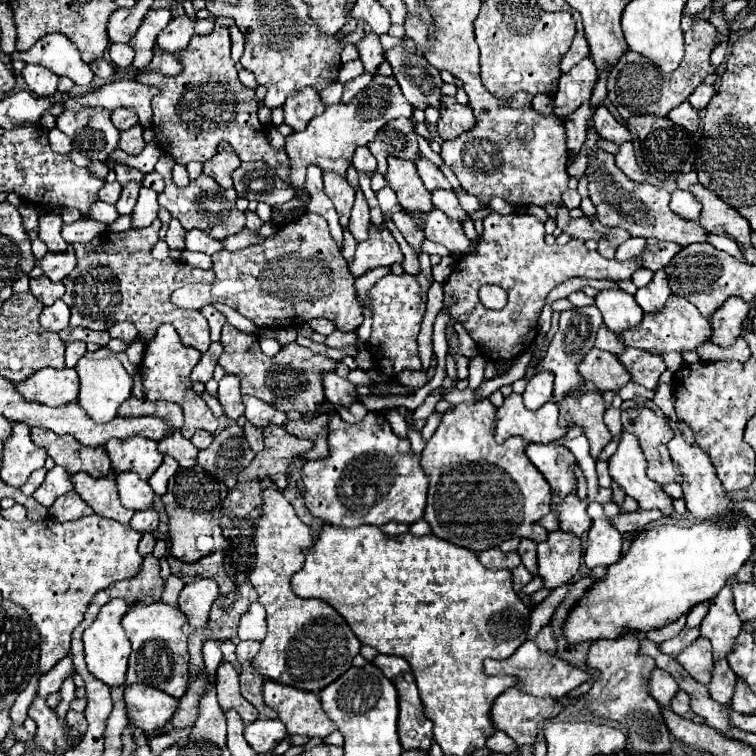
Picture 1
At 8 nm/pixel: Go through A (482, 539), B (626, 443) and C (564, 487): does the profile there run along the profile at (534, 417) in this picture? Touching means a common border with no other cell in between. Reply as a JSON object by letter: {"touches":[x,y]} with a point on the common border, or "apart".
{"A":{"touches":[506,438]},"B":"apart","C":{"touches":[540,443]}}

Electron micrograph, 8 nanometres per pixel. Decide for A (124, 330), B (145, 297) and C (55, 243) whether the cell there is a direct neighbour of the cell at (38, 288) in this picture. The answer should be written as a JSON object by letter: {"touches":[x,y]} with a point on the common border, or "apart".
{"A":"apart","B":{"touches":[64,288]},"C":"apart"}

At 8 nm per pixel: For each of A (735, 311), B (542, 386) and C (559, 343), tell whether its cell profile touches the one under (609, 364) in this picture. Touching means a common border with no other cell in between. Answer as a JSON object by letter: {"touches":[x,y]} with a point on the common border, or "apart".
{"A":"apart","B":"apart","C":{"touches":[580,360]}}

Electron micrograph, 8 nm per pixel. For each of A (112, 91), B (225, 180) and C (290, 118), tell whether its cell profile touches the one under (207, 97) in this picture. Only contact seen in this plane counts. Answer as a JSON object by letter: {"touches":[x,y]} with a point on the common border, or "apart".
{"A":{"touches":[153,95]},"B":{"touches":[234,150]},"C":"apart"}

